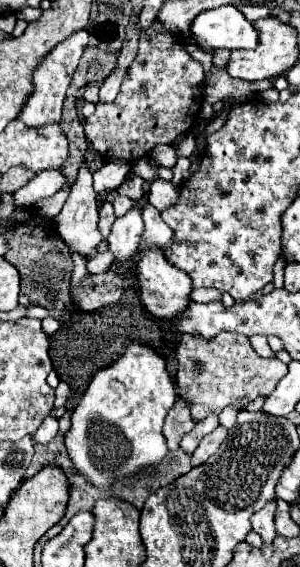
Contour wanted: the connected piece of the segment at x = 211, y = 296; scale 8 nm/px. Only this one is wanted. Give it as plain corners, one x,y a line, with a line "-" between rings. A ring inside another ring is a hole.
199,288
189,294
191,302
217,302
221,300
221,292
215,288

